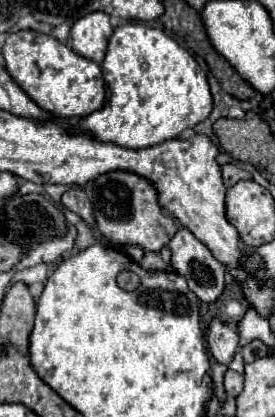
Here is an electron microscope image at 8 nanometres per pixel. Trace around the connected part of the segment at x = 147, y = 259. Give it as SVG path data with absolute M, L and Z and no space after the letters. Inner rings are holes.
M147 252L139 264L143 268L147 268L149 272L155 272L155 270L171 270L171 264L163 262L163 258L161 258L159 252Z

